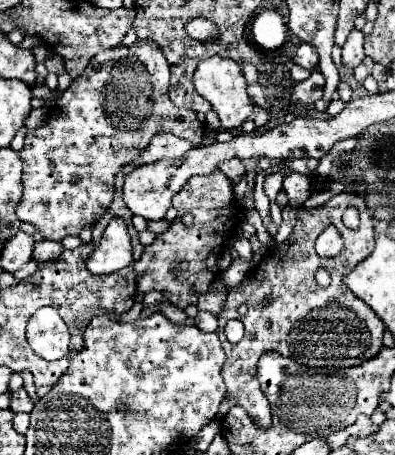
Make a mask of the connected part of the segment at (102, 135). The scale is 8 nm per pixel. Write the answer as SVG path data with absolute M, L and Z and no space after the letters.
M150 40L138 42L138 46L140 54L128 56L122 46L98 52L86 66L84 74L58 96L46 124L36 130L28 130L26 134L24 148L18 152L24 162L24 194L16 214L20 220L34 224L46 240L62 240L64 236L78 234L84 224L96 222L108 210L114 194L116 172L120 172L126 162L134 160L136 154L146 148L146 138L156 132L172 132L174 136L190 140L194 146L200 142L204 124L198 122L192 110L176 108L168 96L170 70L162 50L158 50L158 44Z

